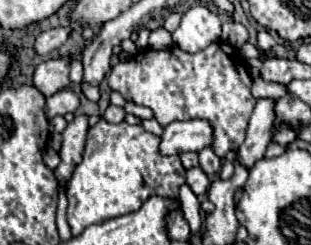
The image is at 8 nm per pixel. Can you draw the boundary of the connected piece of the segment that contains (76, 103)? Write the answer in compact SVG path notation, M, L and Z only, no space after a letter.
M64 88L60 92L56 92L54 96L46 98L46 116L54 118L54 116L64 116L68 112L76 112L80 108L80 96L76 92L72 92L70 88Z

